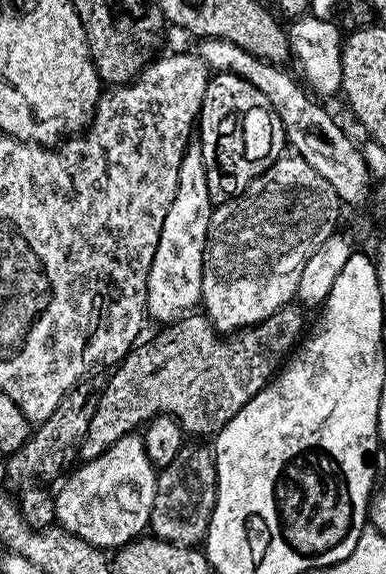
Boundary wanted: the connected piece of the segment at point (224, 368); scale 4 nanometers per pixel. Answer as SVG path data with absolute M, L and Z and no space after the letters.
M289 304L284 306L278 312L274 312L270 315L266 321L261 322L258 326L249 326L239 332L233 333L231 336L225 336L223 333L217 331L216 327L208 321L207 317L200 312L192 312L187 316L180 319L179 322L175 323L171 327L172 330L169 332L165 338L156 338L153 342L148 342L143 346L143 344L137 344L120 359L118 365L115 367L116 370L108 378L108 383L103 383L100 399L96 405L96 411L94 416L90 420L90 428L88 429L88 437L85 438L84 442L80 445L79 457L81 459L87 460L90 458L97 458L102 456L104 450L111 448L115 442L122 440L127 434L133 433L137 429L136 425L141 422L141 424L147 424L153 417L157 414L169 414L174 417L179 423L181 429L184 431L185 435L192 436L192 434L209 434L209 436L215 436L220 433L220 430L226 424L230 424L230 420L234 420L234 416L238 416L238 412L246 403L257 394L257 392L262 389L262 387L267 386L270 379L279 371L282 363L285 361L286 356L293 353L294 347L297 345L298 339L305 333L306 322L304 326L304 314L305 311L301 309L299 305Z

